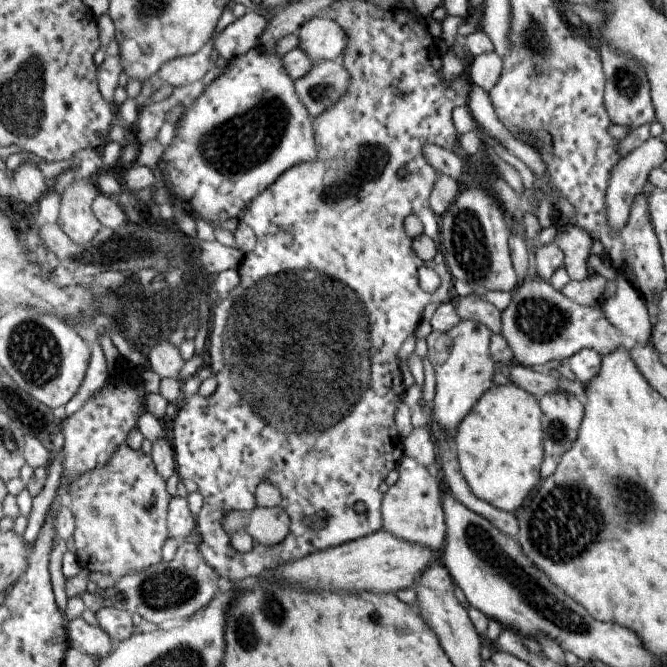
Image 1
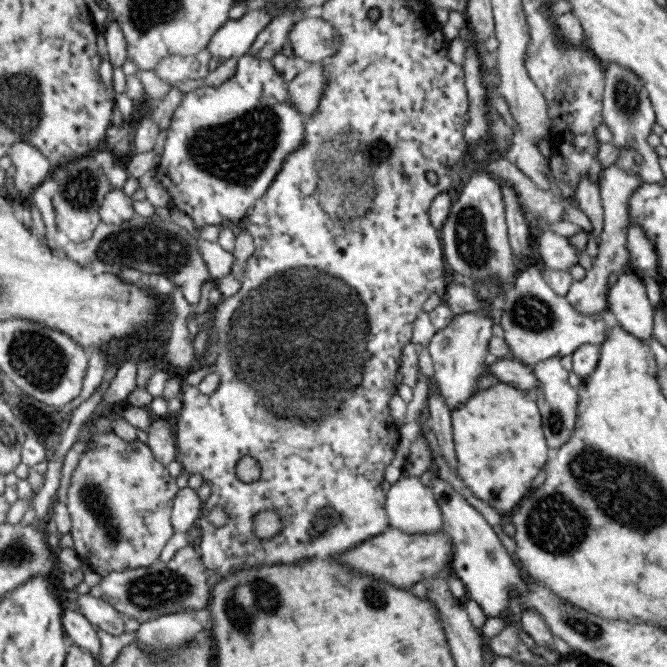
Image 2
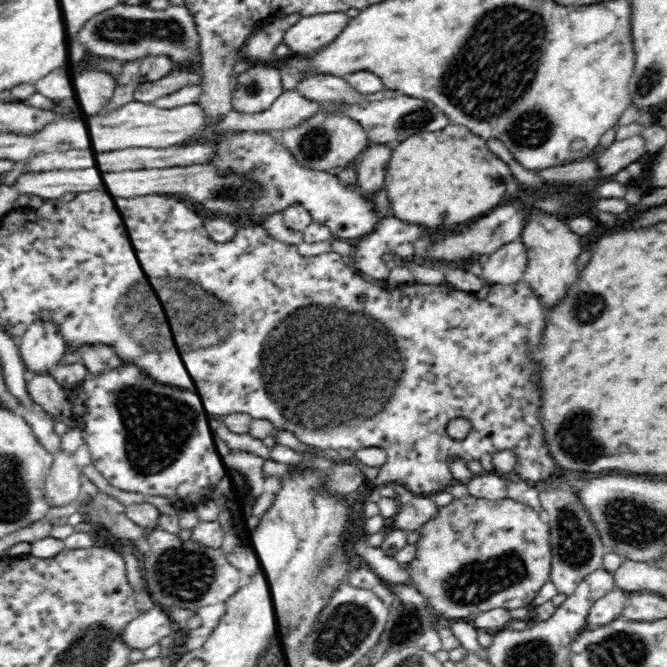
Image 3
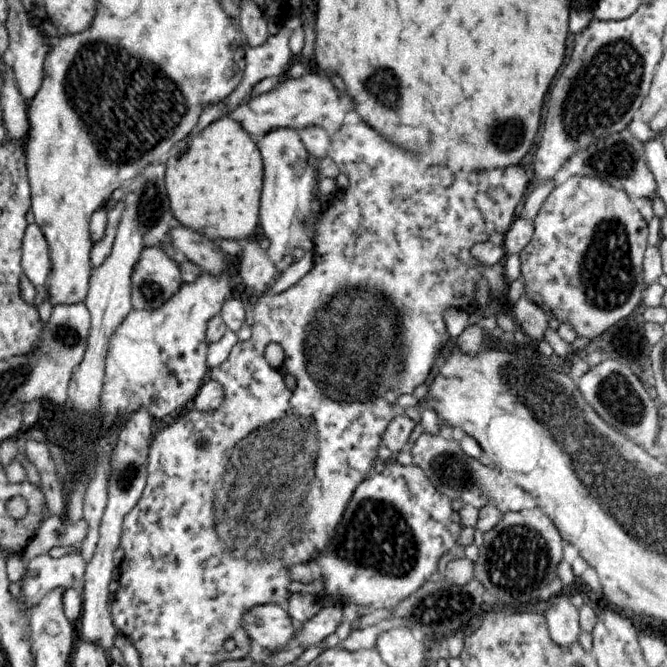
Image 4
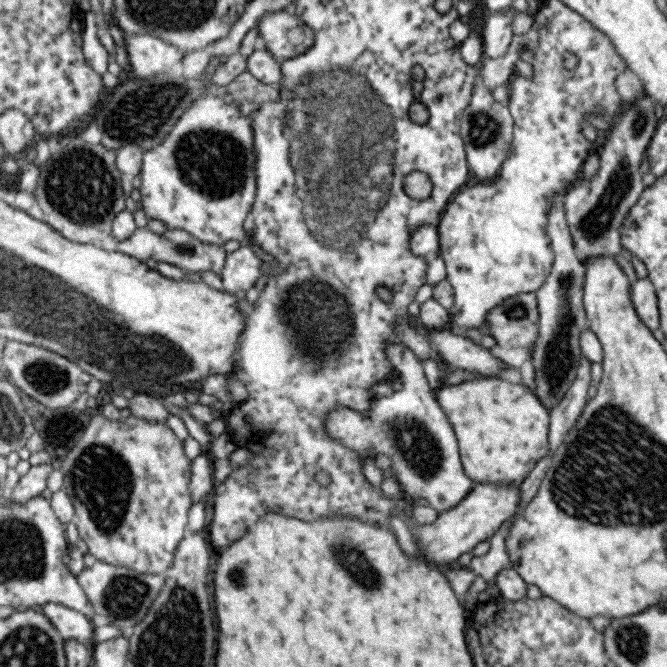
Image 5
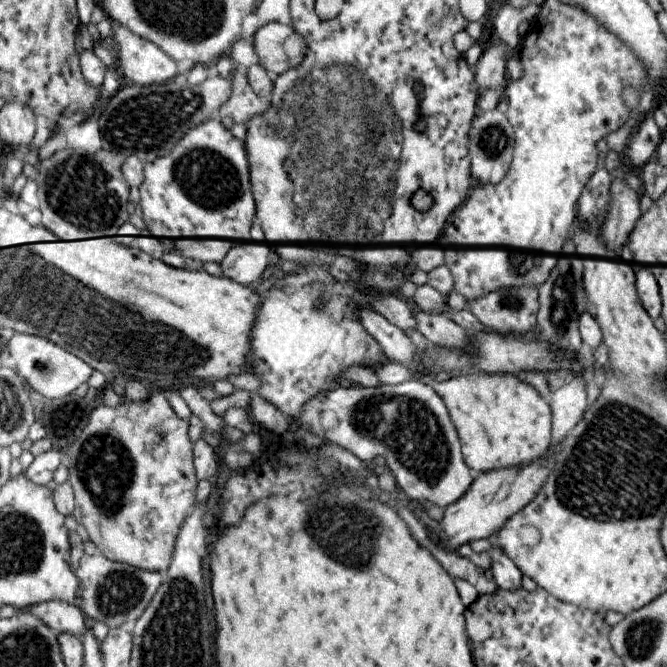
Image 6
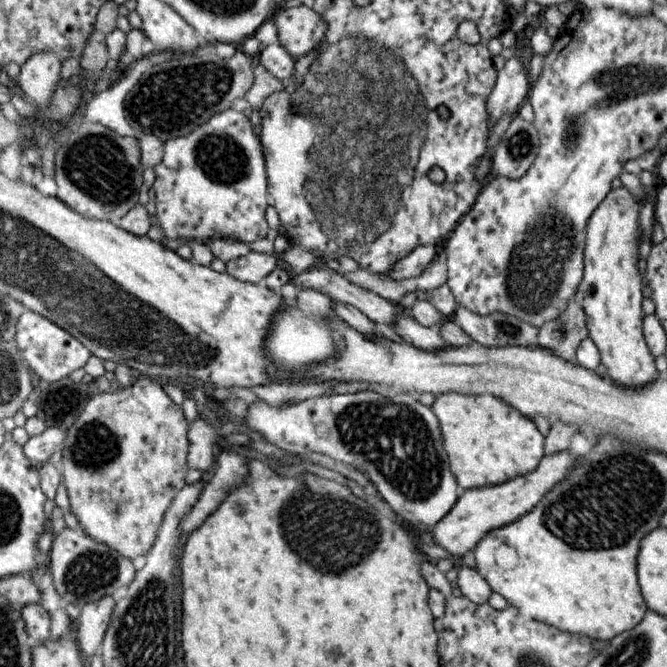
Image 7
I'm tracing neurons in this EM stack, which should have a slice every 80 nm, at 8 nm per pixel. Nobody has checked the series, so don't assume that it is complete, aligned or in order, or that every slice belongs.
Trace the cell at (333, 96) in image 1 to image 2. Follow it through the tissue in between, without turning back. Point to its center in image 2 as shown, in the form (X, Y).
(304, 89)

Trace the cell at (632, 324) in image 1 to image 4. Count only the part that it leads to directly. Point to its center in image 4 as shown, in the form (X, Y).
(36, 263)

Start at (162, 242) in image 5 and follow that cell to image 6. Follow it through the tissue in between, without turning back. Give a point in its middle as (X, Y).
(200, 248)

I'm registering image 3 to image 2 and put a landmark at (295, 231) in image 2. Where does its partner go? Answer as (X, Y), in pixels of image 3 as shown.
(221, 369)

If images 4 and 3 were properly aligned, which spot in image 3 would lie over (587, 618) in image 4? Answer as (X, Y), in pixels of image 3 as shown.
(147, 658)

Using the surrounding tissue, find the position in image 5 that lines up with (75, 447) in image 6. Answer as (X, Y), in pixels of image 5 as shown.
(75, 456)

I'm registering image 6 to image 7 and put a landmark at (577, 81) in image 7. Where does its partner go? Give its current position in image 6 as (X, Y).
(552, 68)

